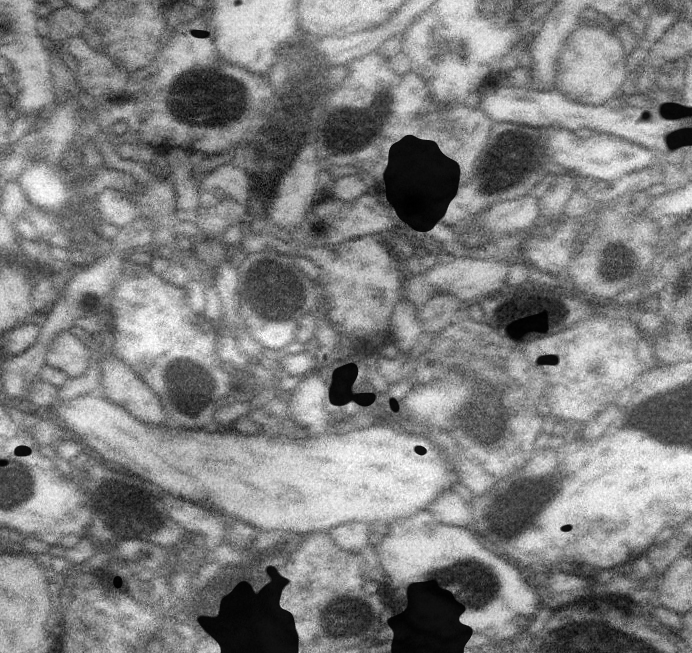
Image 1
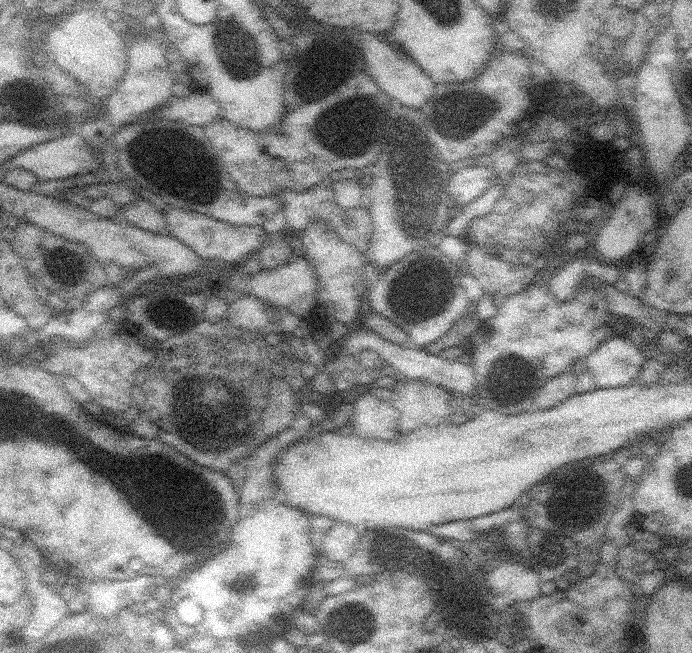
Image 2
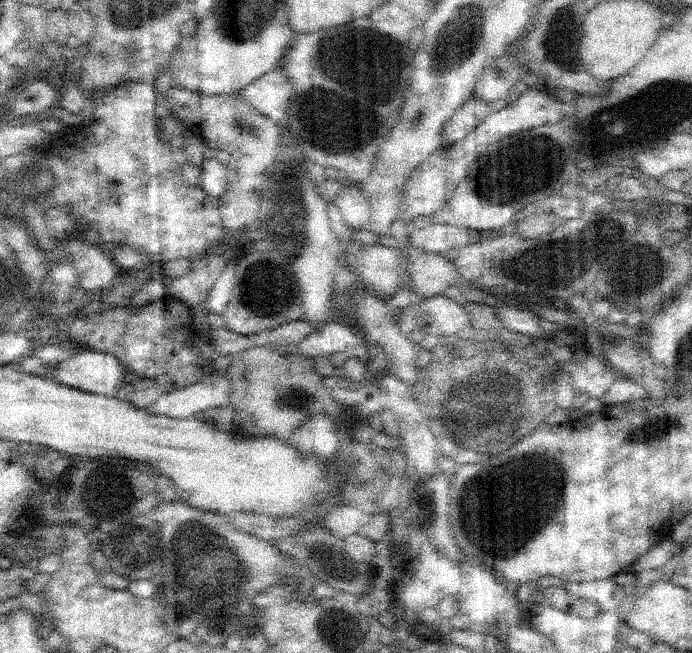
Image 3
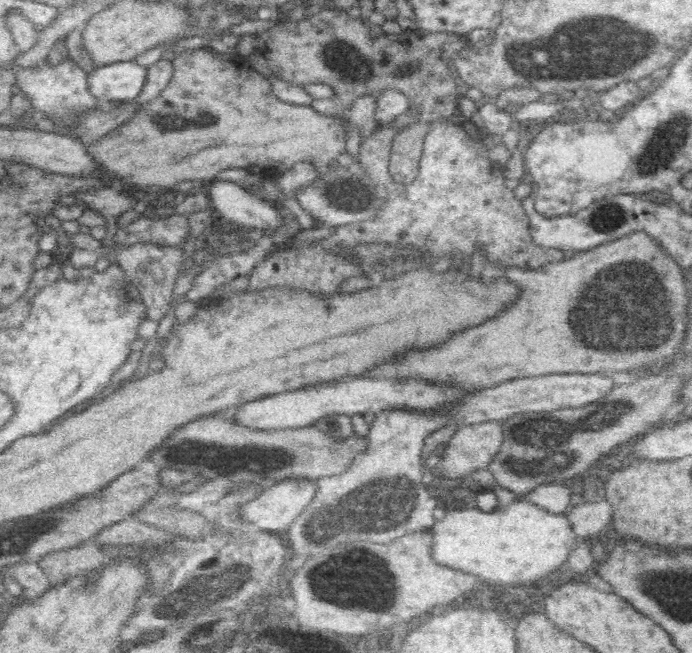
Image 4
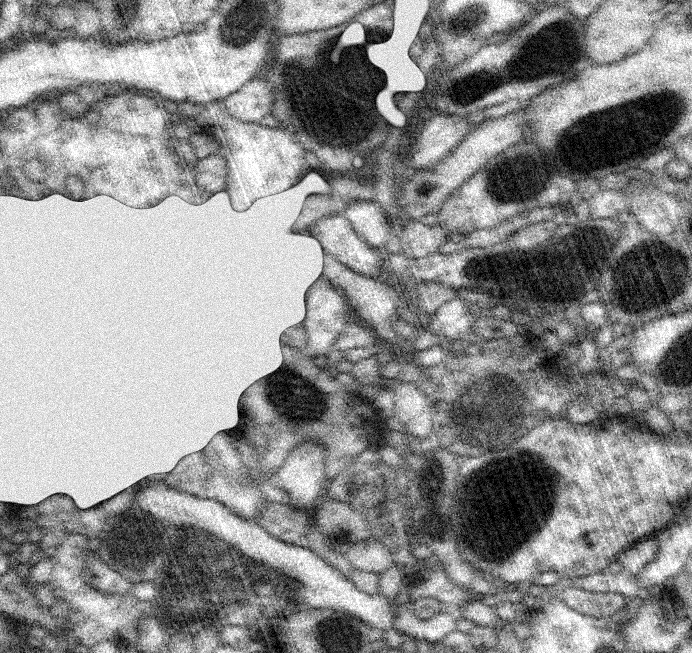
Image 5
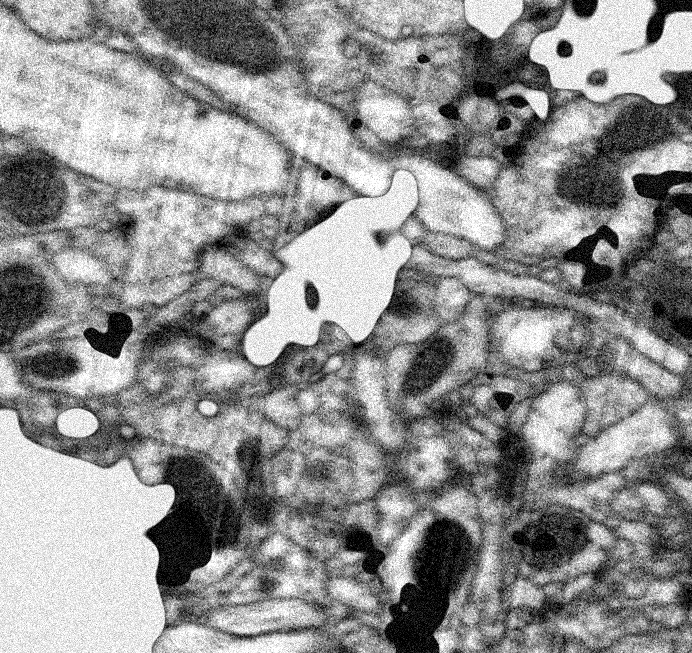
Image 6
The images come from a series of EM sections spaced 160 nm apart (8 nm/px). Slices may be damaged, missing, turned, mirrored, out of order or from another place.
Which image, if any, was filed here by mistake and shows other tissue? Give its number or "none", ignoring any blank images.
4

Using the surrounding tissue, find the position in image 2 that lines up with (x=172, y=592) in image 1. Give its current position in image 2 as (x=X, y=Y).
(x=519, y=592)

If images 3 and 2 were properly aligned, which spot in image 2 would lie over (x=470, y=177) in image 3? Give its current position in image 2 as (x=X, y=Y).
(x=221, y=177)

